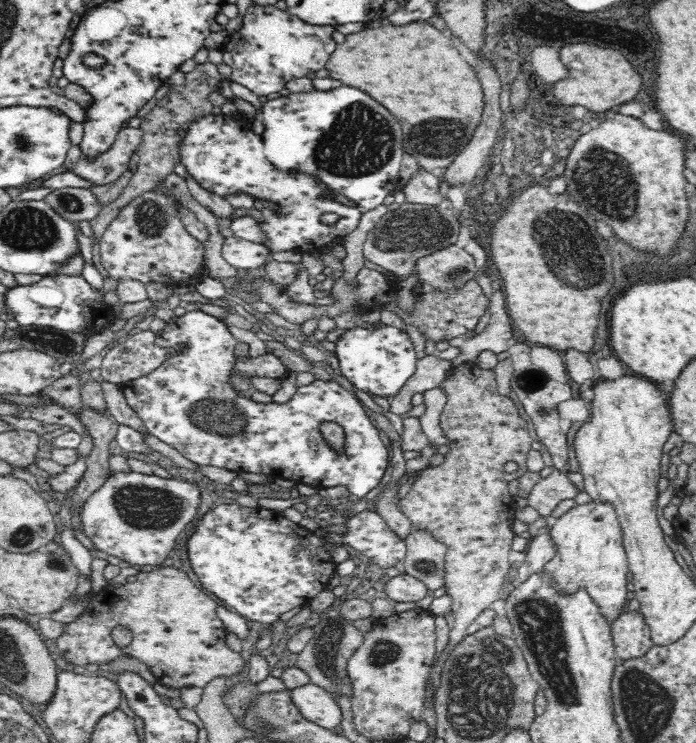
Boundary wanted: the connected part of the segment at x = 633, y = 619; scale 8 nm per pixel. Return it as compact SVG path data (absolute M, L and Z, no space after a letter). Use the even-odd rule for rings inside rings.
M624 610L611 622L611 635L619 660L646 656L654 645L651 632L642 613Z

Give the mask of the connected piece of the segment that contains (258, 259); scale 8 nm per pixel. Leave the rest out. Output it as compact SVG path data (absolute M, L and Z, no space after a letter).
M226 237L221 248L224 260L238 269L260 268L271 256L269 248L239 237Z

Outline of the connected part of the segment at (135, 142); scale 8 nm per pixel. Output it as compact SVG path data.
M121 127L114 144L102 156L91 160L82 154L72 173L96 186L118 180L129 169L132 155L137 154L143 135L141 127Z

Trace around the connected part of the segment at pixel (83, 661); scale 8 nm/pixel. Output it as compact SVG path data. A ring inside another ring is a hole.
M162 565L160 570L150 573L140 572L136 575L136 582L124 584L120 587L108 585L100 592L90 592L87 606L81 615L70 623L63 624L60 638L51 642L52 650L63 665L70 663L85 667L87 664L108 664L118 656L128 655L144 662L155 675L155 680L168 688L184 688L184 686L200 686L204 688L208 682L225 676L230 678L238 674L244 664L244 658L238 648L231 648L227 643L228 635L222 619L216 614L218 604L211 595L204 592L188 578L186 572L174 566ZM126 626L132 632L134 639L126 648L118 648L112 640L112 628Z

